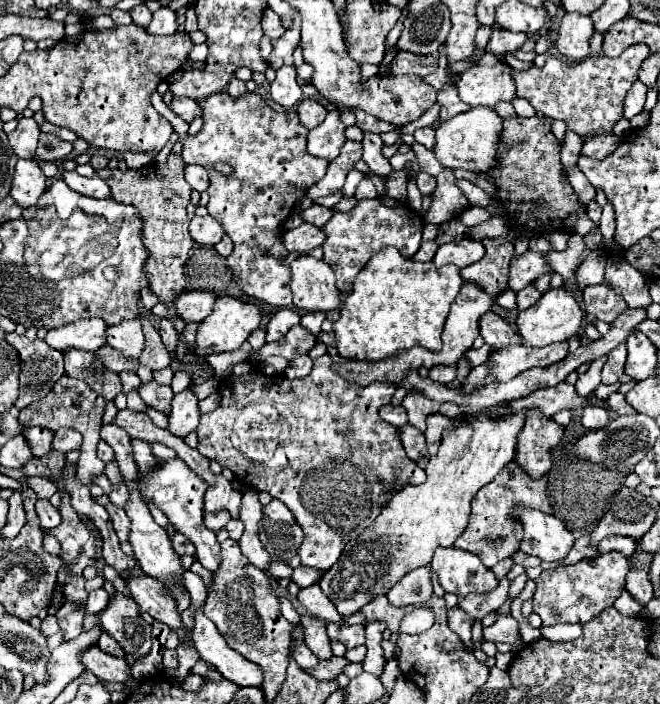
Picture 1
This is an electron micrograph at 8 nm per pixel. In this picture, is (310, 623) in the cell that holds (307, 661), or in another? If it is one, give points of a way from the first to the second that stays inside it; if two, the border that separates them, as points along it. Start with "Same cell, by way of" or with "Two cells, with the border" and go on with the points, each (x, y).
Two cells, with the border (303, 639), (305, 645), (307, 645), (307, 647), (309, 647), (309, 649), (320, 660)

